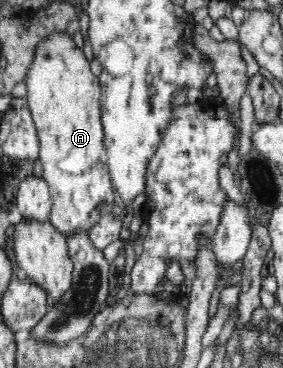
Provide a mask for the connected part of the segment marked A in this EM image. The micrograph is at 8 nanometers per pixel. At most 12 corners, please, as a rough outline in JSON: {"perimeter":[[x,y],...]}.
{"perimeter":[[68,33],[27,71],[27,101],[66,238],[115,201],[101,84]]}

